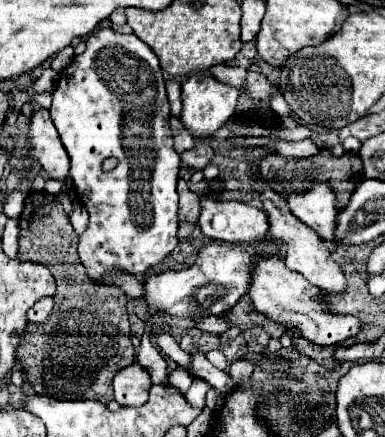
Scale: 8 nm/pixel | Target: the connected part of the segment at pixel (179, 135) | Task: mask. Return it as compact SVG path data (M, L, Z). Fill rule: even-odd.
M171 118L171 130L173 130L173 138L175 138L175 152L181 154L183 150L189 150L191 146L195 146L195 138L187 132L187 128L181 124L179 118Z

